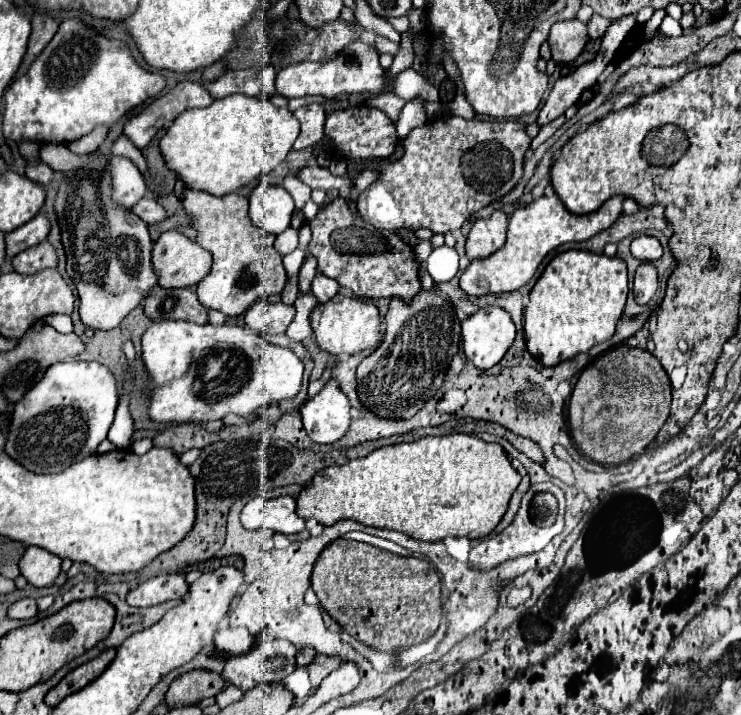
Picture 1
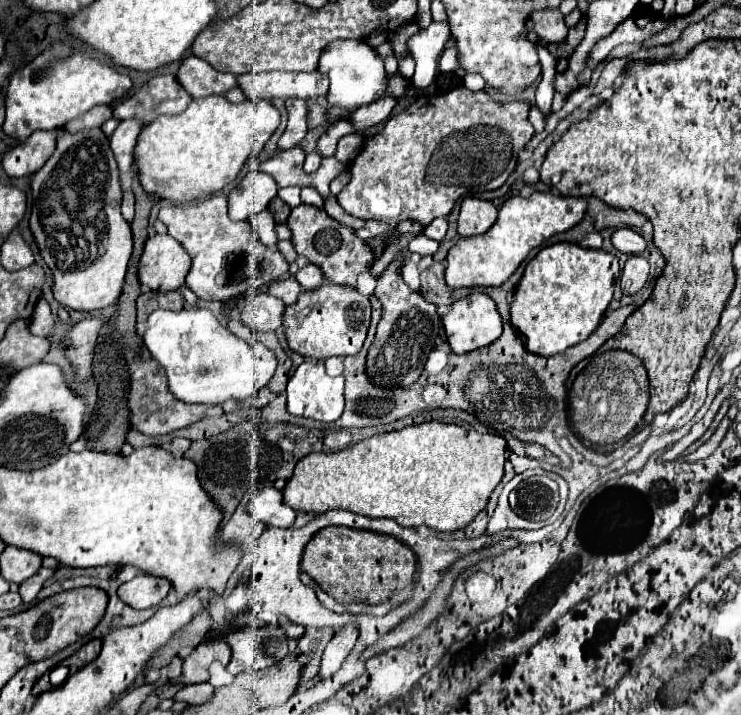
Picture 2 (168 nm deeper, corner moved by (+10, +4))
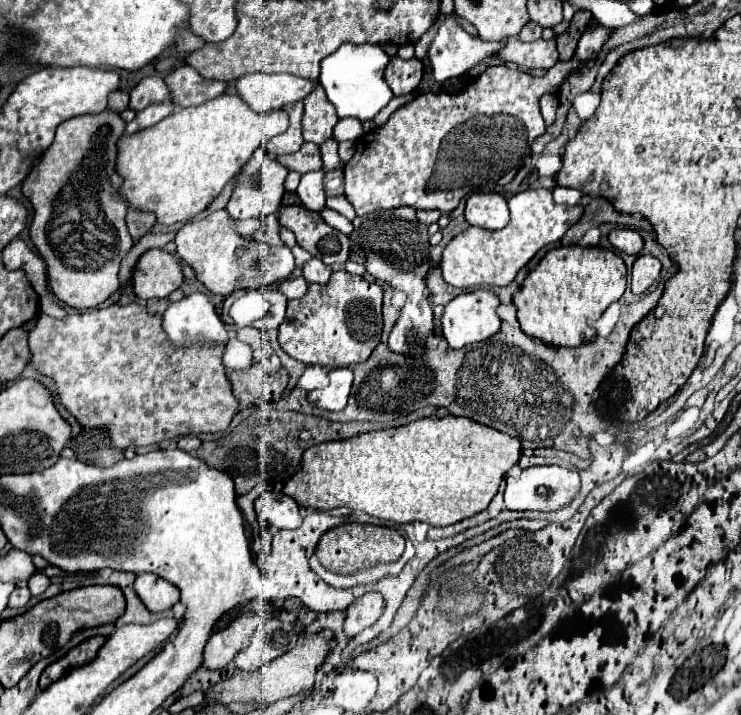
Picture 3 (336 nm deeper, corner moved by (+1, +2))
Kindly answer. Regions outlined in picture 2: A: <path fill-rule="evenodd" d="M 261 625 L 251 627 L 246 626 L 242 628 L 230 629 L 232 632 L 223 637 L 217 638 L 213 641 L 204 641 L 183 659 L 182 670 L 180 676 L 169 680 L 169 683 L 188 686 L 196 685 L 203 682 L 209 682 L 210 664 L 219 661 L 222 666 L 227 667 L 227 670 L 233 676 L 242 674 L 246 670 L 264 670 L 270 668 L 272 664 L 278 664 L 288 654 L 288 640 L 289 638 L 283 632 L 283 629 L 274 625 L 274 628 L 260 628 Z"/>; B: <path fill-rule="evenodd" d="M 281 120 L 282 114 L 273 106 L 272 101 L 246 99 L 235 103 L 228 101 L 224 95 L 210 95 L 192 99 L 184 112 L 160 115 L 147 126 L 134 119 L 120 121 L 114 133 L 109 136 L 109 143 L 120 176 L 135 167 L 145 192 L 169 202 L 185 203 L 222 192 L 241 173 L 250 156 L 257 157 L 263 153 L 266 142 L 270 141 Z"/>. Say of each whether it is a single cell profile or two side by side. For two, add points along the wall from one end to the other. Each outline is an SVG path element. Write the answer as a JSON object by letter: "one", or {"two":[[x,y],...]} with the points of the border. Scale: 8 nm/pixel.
{"A":{"two":[[223,636],[230,651],[227,667]]},"B":{"two":[[143,126],[137,136],[133,151],[134,166]]}}

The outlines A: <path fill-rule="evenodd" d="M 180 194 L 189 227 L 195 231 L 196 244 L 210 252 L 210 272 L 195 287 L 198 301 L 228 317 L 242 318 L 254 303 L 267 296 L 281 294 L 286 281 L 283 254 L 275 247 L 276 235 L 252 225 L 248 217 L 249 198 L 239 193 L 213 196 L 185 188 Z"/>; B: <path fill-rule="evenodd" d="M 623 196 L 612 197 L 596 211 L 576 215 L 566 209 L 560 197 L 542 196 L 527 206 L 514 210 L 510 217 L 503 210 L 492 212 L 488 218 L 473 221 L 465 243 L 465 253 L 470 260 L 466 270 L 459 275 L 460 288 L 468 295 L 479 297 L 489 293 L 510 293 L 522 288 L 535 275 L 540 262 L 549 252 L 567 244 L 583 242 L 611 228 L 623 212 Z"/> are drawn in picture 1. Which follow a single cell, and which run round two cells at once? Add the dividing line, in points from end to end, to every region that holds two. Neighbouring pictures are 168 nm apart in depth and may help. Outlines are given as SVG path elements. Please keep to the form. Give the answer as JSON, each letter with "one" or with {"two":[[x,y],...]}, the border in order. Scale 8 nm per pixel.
{"A":"one","B":{"two":[[509,217],[505,240],[502,245],[489,255],[470,261]]}}

